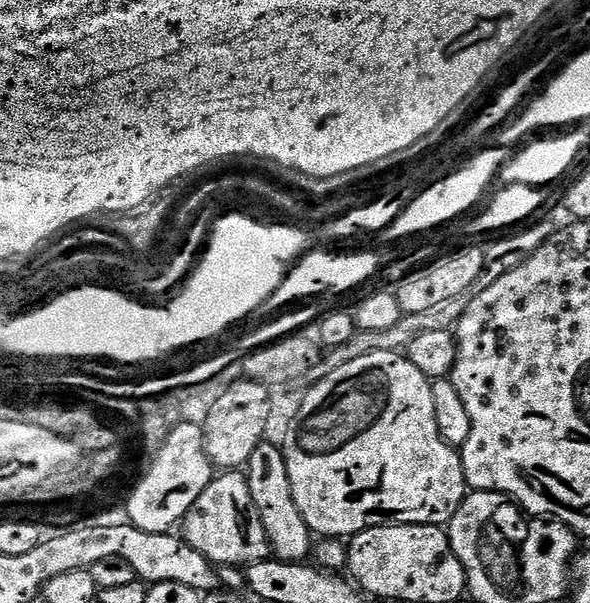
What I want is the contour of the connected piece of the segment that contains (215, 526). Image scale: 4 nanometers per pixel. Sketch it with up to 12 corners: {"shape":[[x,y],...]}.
{"shape":[[247,476],[212,477],[181,534],[216,567],[272,557]]}

